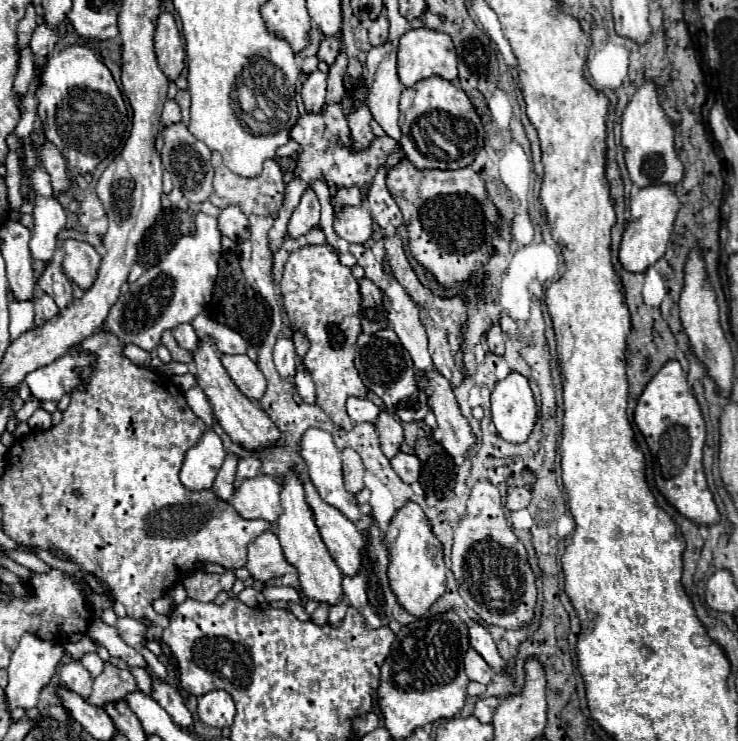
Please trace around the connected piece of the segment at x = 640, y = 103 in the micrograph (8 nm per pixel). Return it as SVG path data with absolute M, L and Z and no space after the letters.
M653 82L643 84L635 96L631 98L631 102L627 104L623 116L621 116L621 148L625 154L625 164L629 170L629 178L635 186L639 188L647 188L651 184L679 184L683 178L683 166L675 154L675 146L673 146L673 126L669 122L669 118L663 114L659 102L657 102L657 94L655 94L655 86Z

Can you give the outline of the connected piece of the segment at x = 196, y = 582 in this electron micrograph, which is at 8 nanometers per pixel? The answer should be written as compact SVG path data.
M193 570L189 576L183 578L183 586L187 590L187 596L199 602L213 602L213 598L225 590L229 592L233 588L235 576L231 572L223 574L207 574L203 570Z

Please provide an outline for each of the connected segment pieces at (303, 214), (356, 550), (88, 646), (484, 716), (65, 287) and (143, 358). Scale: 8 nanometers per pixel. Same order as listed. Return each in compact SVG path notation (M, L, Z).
M305 190L305 194L301 196L301 202L297 204L297 208L293 210L293 214L289 218L285 240L301 238L311 228L317 228L317 226L319 226L319 202L317 202L317 196L313 194L313 190Z
M301 478L305 488L305 500L315 516L315 524L319 534L331 552L337 566L343 574L353 576L361 566L361 552L365 546L363 534L355 528L355 524L345 518L337 508L329 506L319 494L309 478Z
M85 634L69 636L69 642L65 646L73 658L81 658L81 654L85 654L85 652L97 652L97 646L91 640L87 640Z
M479 698L477 704L475 704L475 716L477 716L481 722L491 722L497 704L499 704L497 698Z
M47 262L47 268L39 274L39 280L37 280L37 286L49 294L55 304L63 310L71 300L73 300L73 290L71 290L71 280L67 280L63 268L55 262Z
M125 344L125 346L123 346L123 354L125 354L135 366L149 366L149 362L151 362L151 354L145 352L145 350L141 350L141 348L137 348L135 344Z

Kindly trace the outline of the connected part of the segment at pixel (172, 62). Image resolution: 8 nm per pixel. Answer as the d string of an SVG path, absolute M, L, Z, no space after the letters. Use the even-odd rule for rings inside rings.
M163 12L157 18L157 30L155 30L155 54L159 68L169 80L177 80L185 66L185 48L181 42L181 34L175 26L175 20L171 14Z

